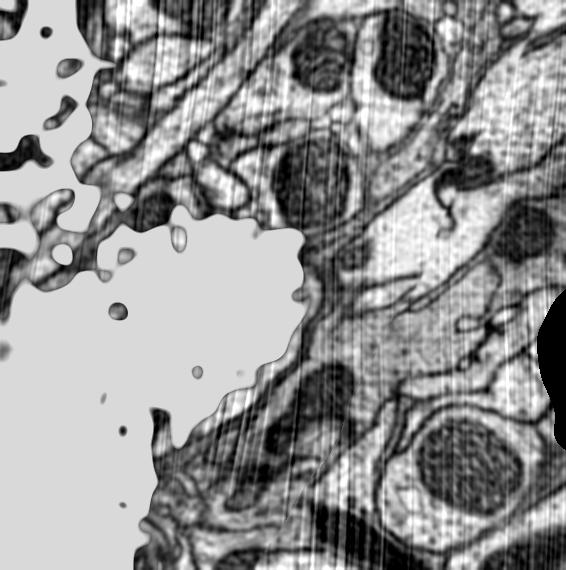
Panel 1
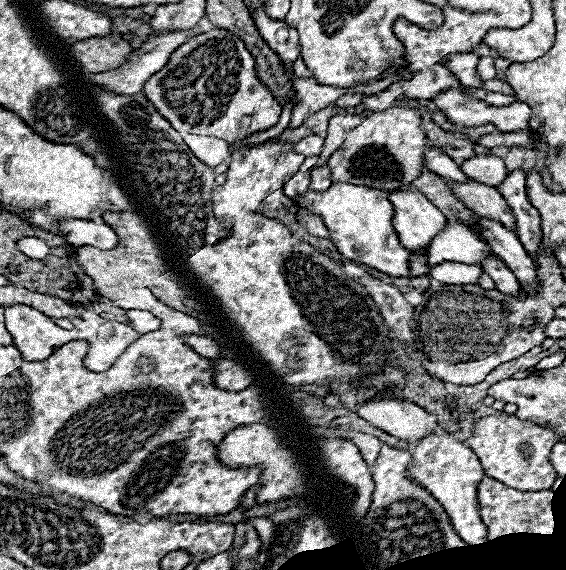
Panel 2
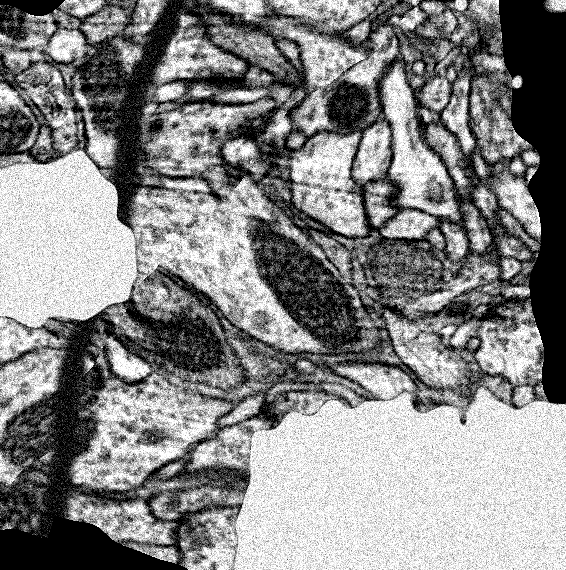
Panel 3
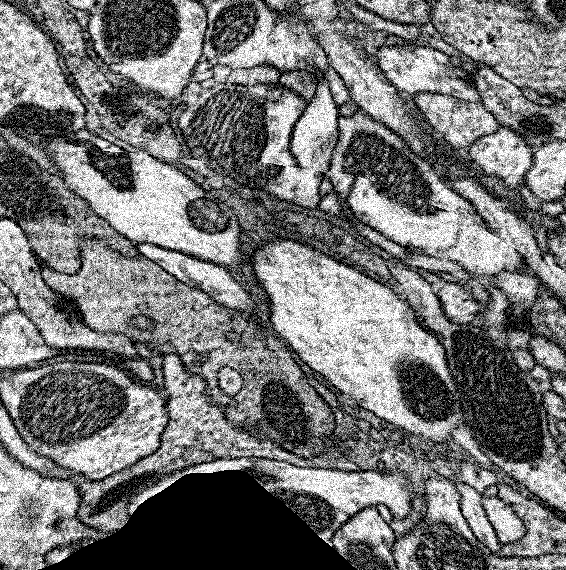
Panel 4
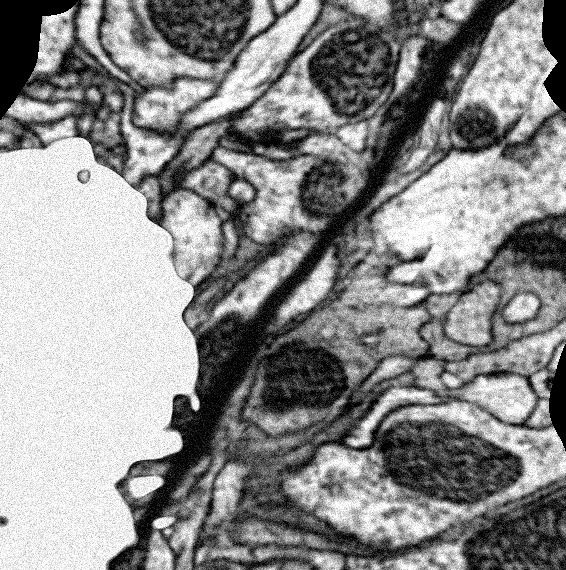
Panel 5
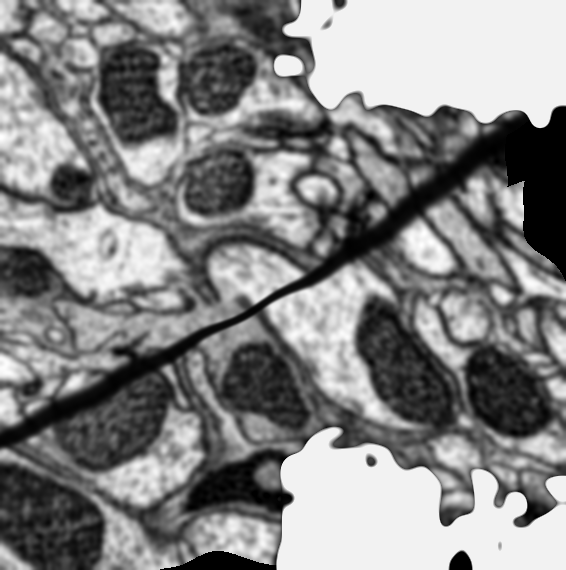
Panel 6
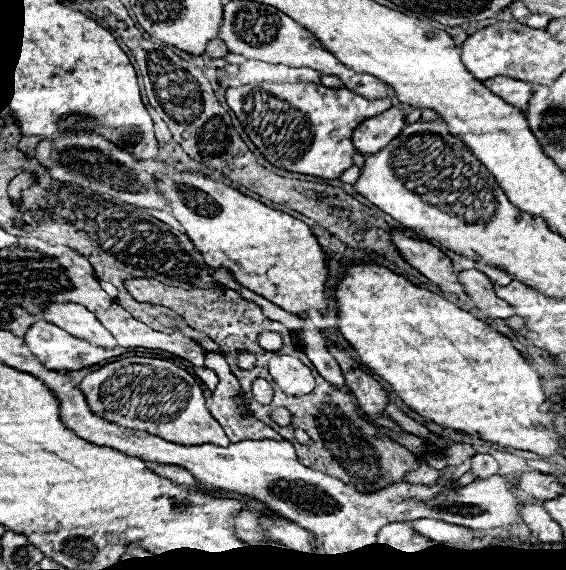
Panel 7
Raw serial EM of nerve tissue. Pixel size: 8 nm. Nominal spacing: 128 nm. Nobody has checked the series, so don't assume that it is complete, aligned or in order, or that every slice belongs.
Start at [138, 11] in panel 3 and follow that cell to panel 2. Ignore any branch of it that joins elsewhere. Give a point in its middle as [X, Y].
[125, 80]

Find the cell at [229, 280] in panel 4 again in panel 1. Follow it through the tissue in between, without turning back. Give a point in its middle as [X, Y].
[374, 298]

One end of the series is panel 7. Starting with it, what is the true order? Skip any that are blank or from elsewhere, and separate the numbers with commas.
7, 4, 1, 6, 5, 3, 2

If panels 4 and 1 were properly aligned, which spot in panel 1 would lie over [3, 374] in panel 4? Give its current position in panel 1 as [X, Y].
[532, 434]

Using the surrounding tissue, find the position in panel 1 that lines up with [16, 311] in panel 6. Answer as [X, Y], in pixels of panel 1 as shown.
[551, 262]

